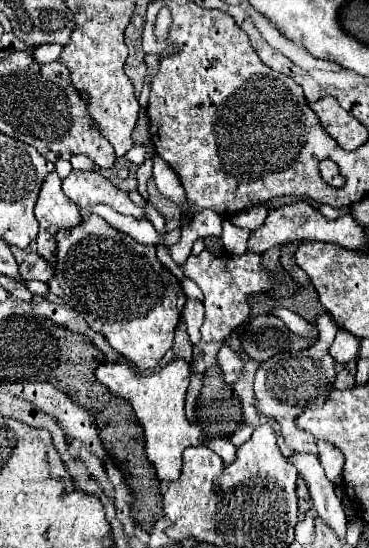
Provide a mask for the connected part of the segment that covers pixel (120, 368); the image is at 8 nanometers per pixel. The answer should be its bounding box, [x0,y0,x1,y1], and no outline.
[95,359,205,481]

